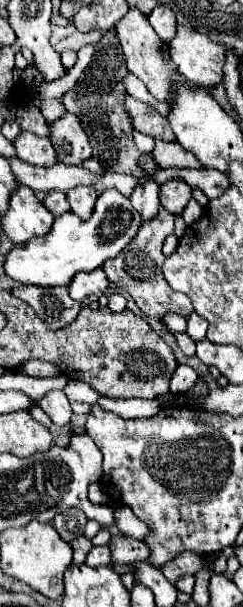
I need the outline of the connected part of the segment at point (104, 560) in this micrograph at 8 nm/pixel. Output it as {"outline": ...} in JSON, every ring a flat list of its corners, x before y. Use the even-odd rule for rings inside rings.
{"outline":[[93,547,91,553,87,555,87,561,85,565,91,565,91,567,103,567,103,565,111,565,111,551,109,547]]}

